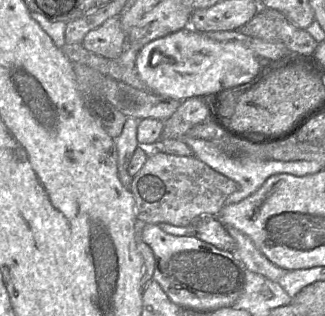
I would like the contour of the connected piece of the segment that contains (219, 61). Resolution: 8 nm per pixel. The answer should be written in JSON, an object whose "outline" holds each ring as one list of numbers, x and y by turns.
{"outline":[[188,26,143,46,135,66,150,92,183,101,190,97,218,95,230,87,249,82,261,67,261,60,240,41,216,41]]}

